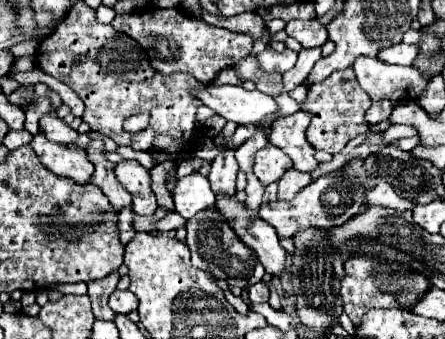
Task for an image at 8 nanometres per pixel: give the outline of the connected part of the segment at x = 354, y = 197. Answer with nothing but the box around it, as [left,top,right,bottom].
[258,159,376,239]

